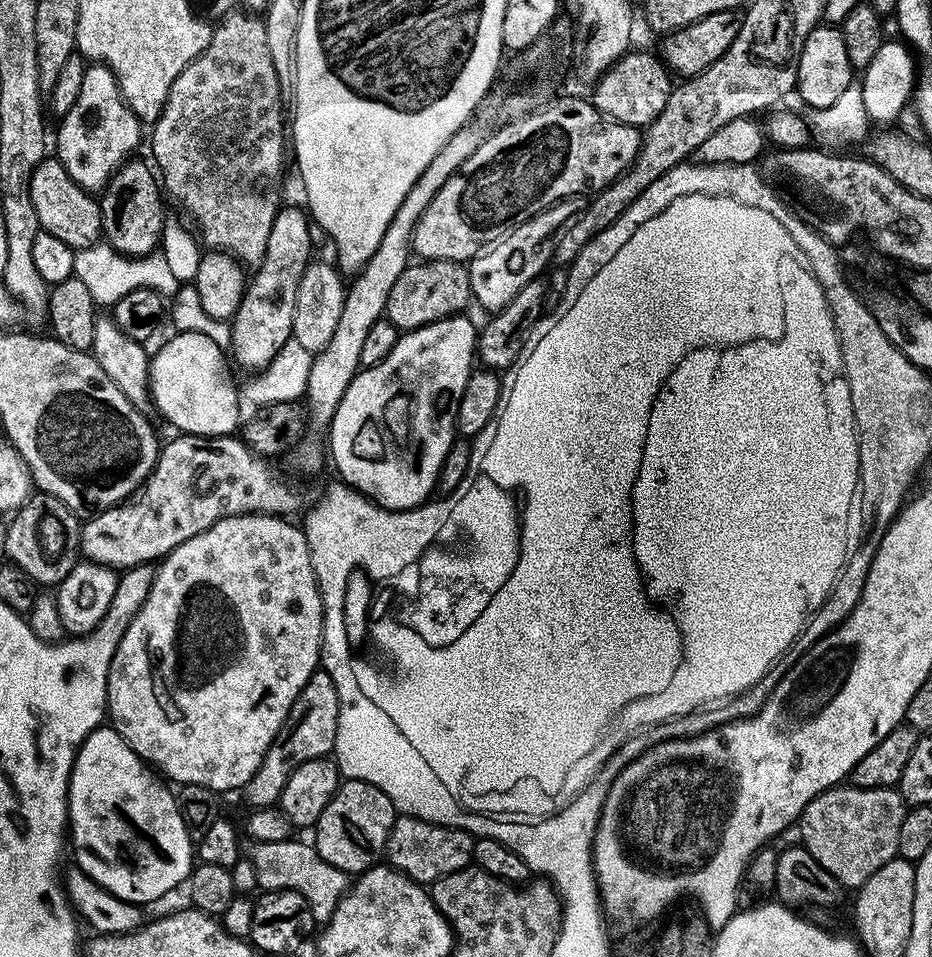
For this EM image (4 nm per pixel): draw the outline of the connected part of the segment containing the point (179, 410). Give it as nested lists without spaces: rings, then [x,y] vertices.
[[[181,332],[161,346],[148,366],[148,386],[155,411],[189,436],[230,436],[241,427],[242,396],[228,373],[225,349],[201,332]]]

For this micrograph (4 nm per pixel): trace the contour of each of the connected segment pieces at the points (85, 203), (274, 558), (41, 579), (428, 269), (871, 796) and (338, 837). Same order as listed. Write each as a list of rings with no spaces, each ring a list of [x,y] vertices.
[[[46,158],[34,170],[32,201],[41,229],[54,234],[54,238],[62,238],[66,246],[74,250],[88,250],[93,247],[92,243],[96,239],[101,239],[100,206],[97,197],[91,191],[79,188],[68,171],[60,165],[59,159]]]
[[[227,516],[214,522],[210,530],[202,530],[202,534],[194,534],[194,538],[182,542],[182,546],[159,561],[146,602],[142,602],[134,622],[130,622],[122,634],[122,642],[118,642],[108,671],[107,719],[145,764],[159,770],[169,781],[176,780],[177,785],[206,786],[218,794],[243,789],[244,784],[254,778],[254,770],[262,766],[262,758],[286,722],[290,706],[294,706],[302,686],[306,686],[309,678],[318,671],[320,639],[324,637],[324,604],[320,601],[320,590],[312,569],[312,551],[308,549],[304,529],[297,525],[295,528],[292,523],[291,519],[278,516]]]
[[[37,491],[29,496],[28,501],[16,509],[7,521],[7,526],[6,550],[3,555],[7,563],[18,566],[18,570],[31,578],[33,585],[58,586],[81,559],[81,517],[50,494]]]
[[[420,260],[409,263],[398,282],[390,286],[388,301],[384,307],[387,320],[397,330],[421,328],[455,316],[465,311],[464,307],[472,300],[472,287],[467,267],[459,260]]]
[[[895,787],[827,788],[804,807],[798,821],[802,847],[845,889],[857,890],[876,870],[898,856],[898,830],[906,811]]]
[[[344,780],[340,788],[330,798],[322,818],[318,818],[314,829],[316,853],[330,866],[349,874],[359,874],[372,867],[385,855],[388,835],[397,818],[397,810],[378,786],[365,780]]]

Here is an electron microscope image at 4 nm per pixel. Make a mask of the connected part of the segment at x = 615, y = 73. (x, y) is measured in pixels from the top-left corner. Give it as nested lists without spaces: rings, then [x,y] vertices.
[[[629,50],[600,75],[590,99],[594,107],[610,120],[617,120],[620,124],[647,126],[654,122],[654,118],[658,118],[658,114],[662,114],[666,98],[670,98],[672,93],[674,80],[659,55],[651,56],[648,52],[636,51]]]

